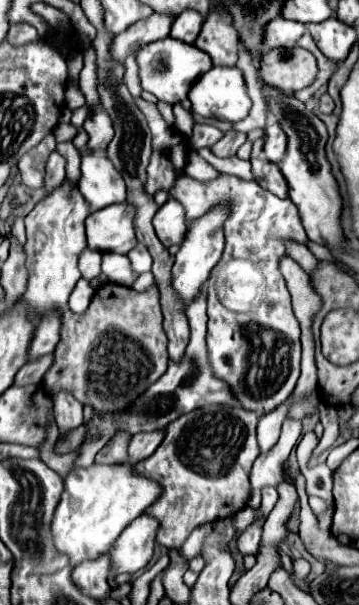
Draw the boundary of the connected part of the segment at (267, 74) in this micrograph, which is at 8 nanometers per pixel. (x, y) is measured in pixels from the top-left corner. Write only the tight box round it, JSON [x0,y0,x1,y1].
[257,47,317,93]

